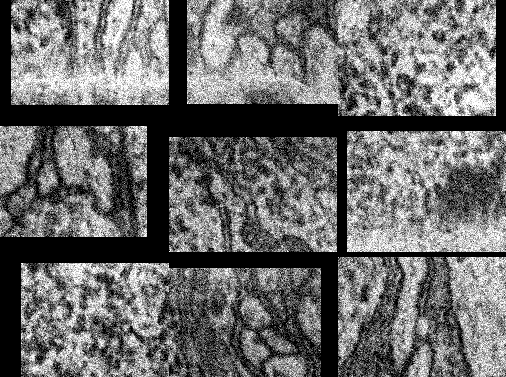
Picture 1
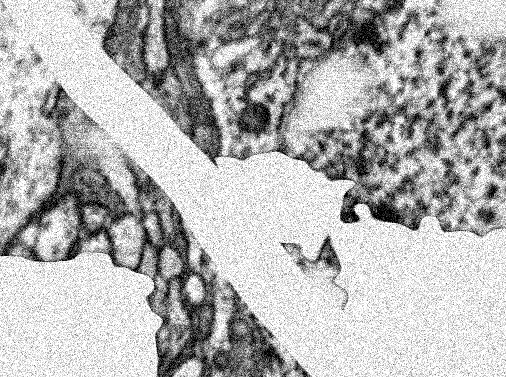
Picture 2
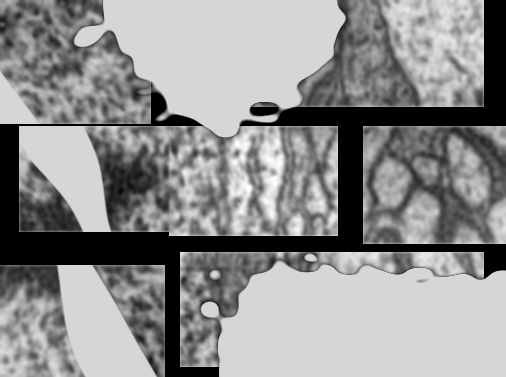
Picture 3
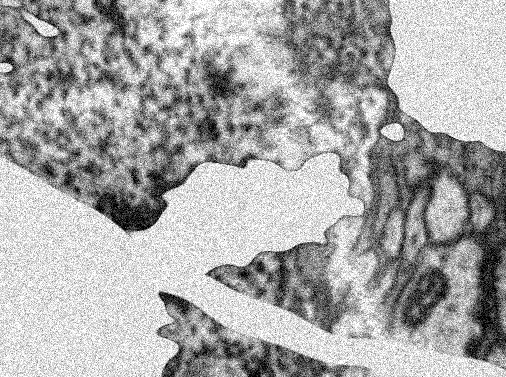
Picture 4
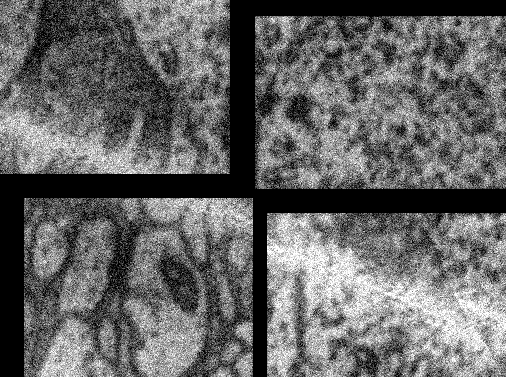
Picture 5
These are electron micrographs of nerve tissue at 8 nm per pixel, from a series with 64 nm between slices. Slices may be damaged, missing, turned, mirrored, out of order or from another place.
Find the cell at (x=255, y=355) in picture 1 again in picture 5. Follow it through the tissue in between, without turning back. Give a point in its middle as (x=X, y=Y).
(x=246, y=366)

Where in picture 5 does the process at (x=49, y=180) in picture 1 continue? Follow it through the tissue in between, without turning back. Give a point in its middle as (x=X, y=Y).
(x=107, y=332)

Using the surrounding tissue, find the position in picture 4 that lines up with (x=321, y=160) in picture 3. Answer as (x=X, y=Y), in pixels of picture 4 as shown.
(x=410, y=193)

